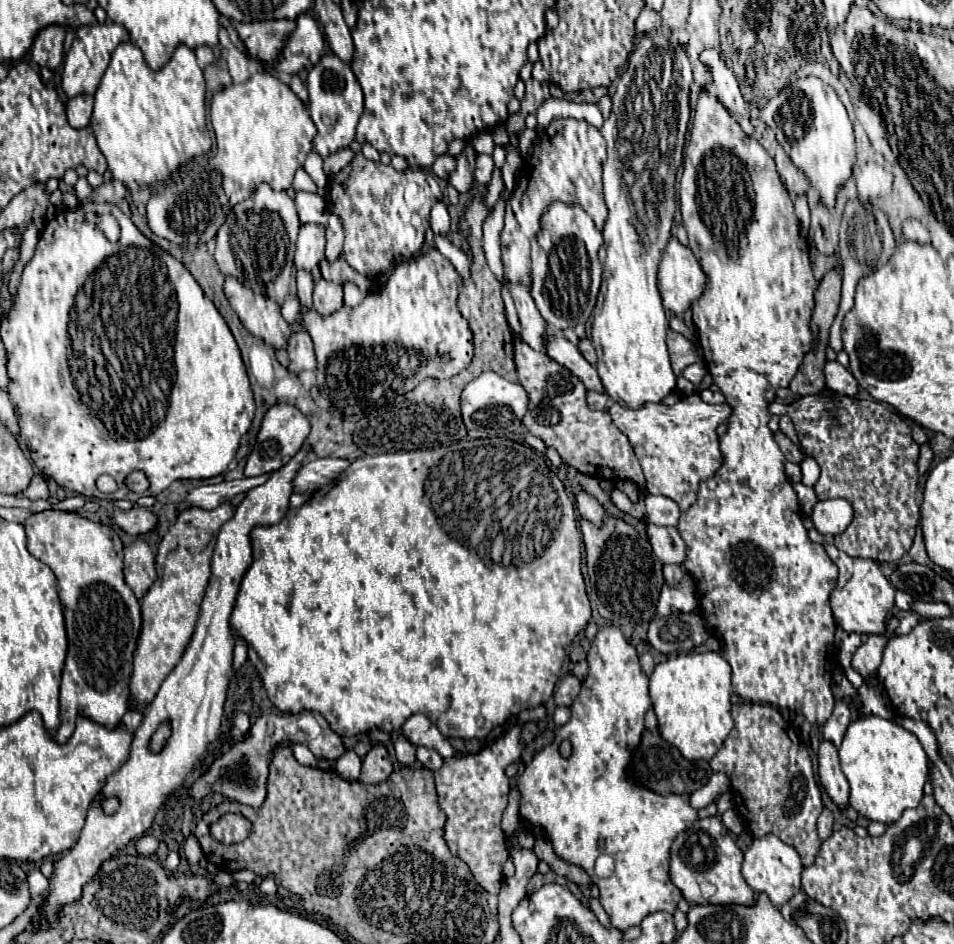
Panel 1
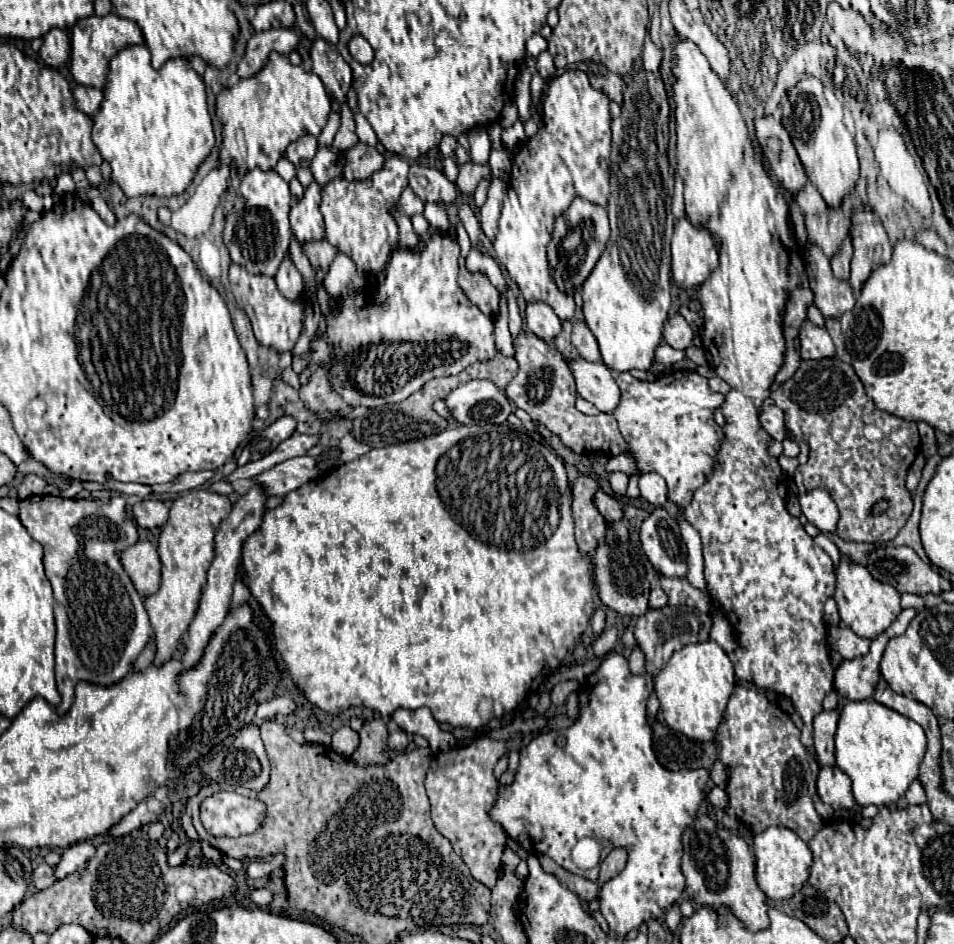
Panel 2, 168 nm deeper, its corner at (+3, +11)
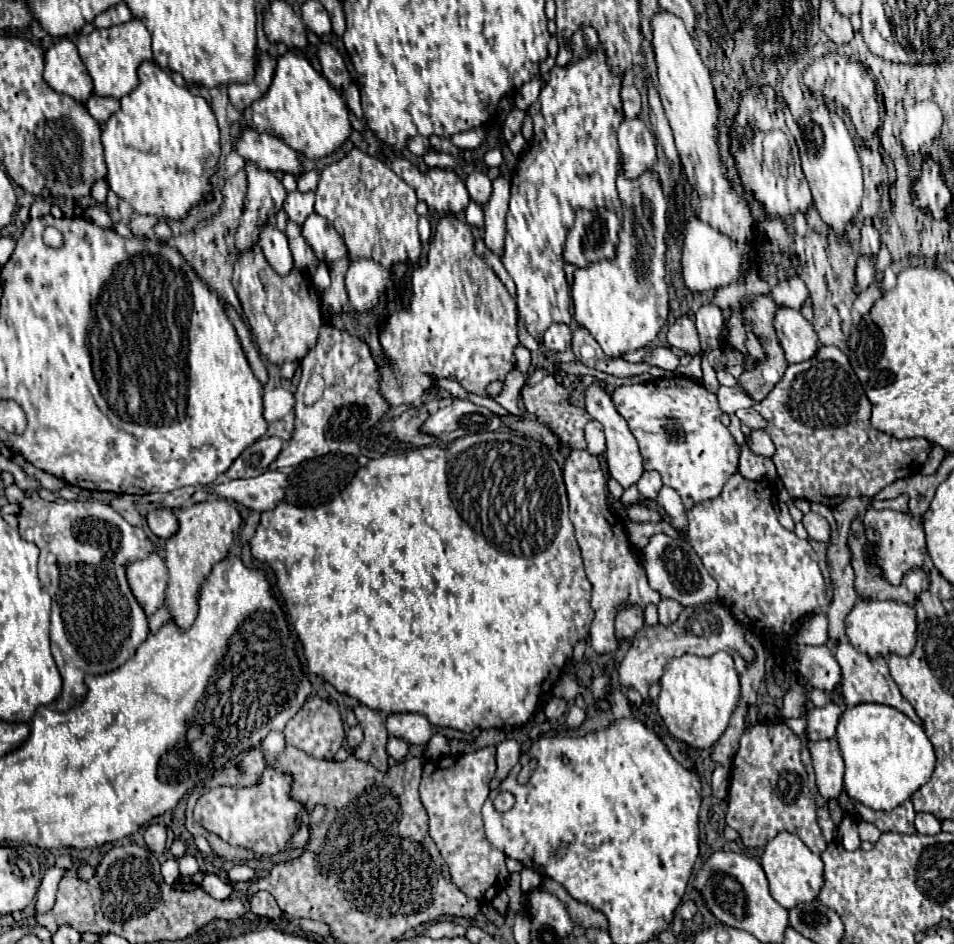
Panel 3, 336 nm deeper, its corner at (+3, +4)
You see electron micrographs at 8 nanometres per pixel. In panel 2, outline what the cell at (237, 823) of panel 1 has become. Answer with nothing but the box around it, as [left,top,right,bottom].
[200,791,264,837]

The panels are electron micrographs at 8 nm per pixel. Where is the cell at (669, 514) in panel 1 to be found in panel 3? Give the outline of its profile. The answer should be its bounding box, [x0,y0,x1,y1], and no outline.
[638,470,662,500]

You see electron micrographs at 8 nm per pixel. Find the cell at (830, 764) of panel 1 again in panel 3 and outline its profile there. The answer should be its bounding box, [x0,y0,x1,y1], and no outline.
[806,702,842,740]

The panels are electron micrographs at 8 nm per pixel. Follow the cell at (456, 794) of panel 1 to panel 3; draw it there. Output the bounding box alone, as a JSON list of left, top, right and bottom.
[420,748,508,902]

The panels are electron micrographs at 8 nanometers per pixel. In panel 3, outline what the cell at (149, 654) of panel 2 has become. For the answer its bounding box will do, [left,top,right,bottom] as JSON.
[148,604,170,632]

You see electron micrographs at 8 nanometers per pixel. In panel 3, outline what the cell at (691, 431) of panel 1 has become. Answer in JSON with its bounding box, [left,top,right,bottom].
[612,376,740,510]

